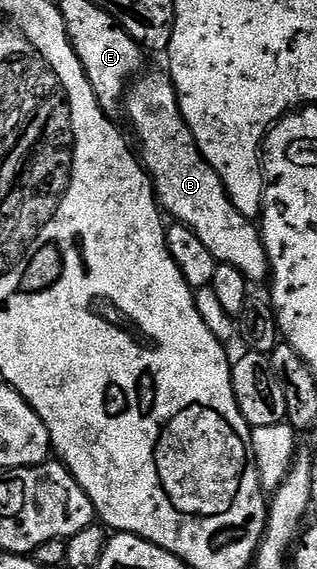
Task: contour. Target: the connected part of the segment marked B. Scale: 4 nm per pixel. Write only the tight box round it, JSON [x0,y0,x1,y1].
[124,71,270,281]

